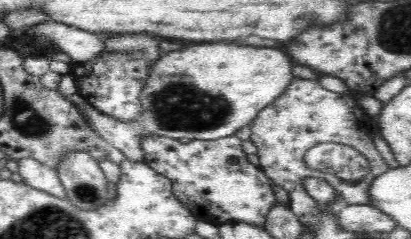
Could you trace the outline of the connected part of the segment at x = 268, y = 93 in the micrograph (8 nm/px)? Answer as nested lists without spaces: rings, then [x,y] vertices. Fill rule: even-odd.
[[[189,43],[179,51],[162,54],[156,61],[153,61],[146,85],[139,95],[139,102],[144,113],[138,119],[117,121],[114,118],[101,117],[96,108],[88,104],[86,100],[82,103],[82,115],[87,124],[95,129],[100,137],[124,152],[128,160],[142,162],[145,157],[140,141],[148,135],[170,137],[187,144],[192,140],[212,141],[228,137],[234,135],[238,129],[247,127],[266,105],[270,105],[288,89],[288,85],[295,78],[292,74],[295,64],[281,48],[244,47],[233,43]]]

